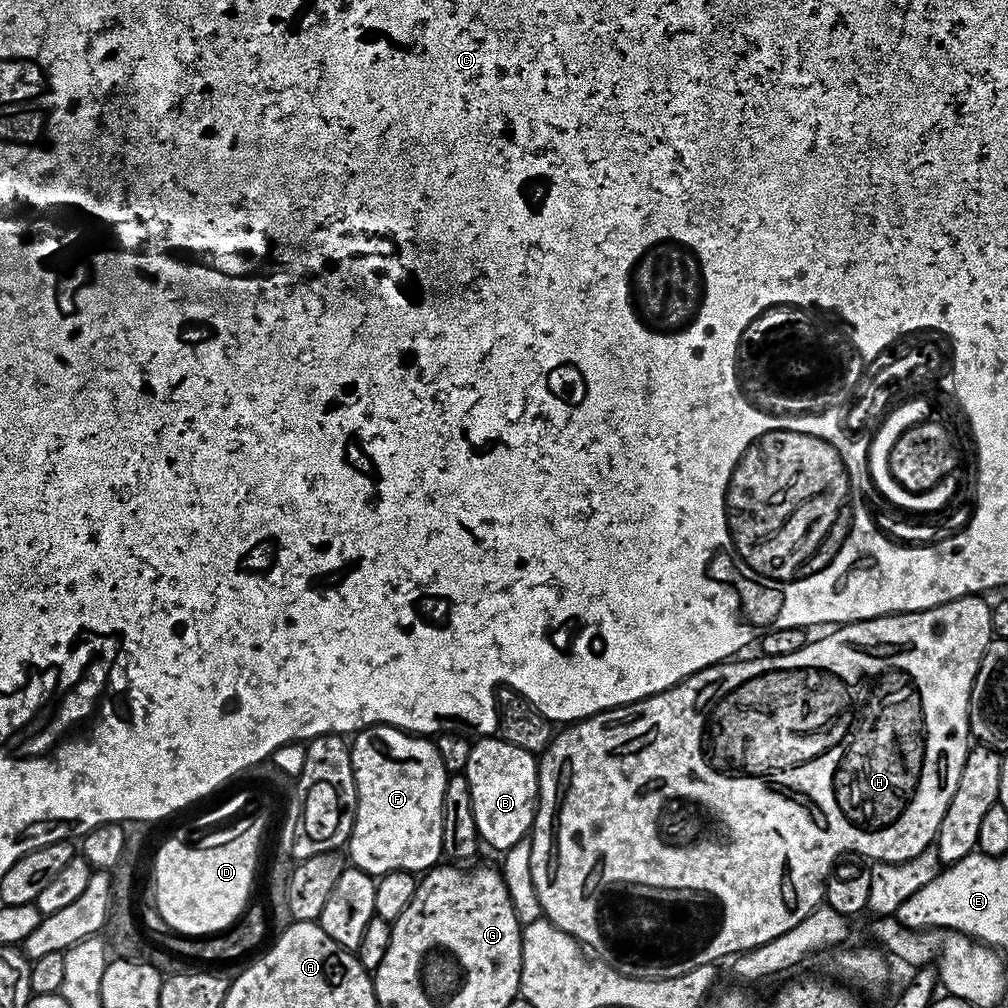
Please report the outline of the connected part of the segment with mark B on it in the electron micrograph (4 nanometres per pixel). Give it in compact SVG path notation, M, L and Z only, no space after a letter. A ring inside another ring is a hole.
M480 738L472 745L463 775L468 780L473 818L483 843L485 840L503 854L531 833L538 803L538 760L533 753L503 738Z

